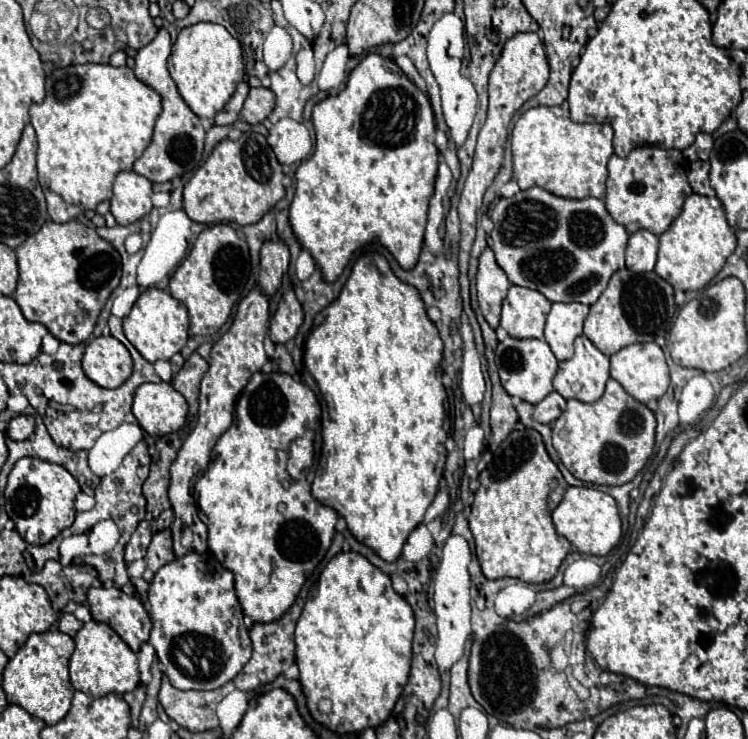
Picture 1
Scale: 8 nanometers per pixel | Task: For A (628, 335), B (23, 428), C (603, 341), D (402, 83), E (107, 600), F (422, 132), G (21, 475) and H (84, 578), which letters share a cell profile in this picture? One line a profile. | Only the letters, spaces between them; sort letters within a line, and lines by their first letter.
A C
B
D F
E
G
H

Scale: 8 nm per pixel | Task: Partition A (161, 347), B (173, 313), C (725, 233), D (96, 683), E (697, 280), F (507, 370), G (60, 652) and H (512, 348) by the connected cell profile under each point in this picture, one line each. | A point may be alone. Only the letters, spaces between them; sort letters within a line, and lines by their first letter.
A B
C E
D
F H
G

